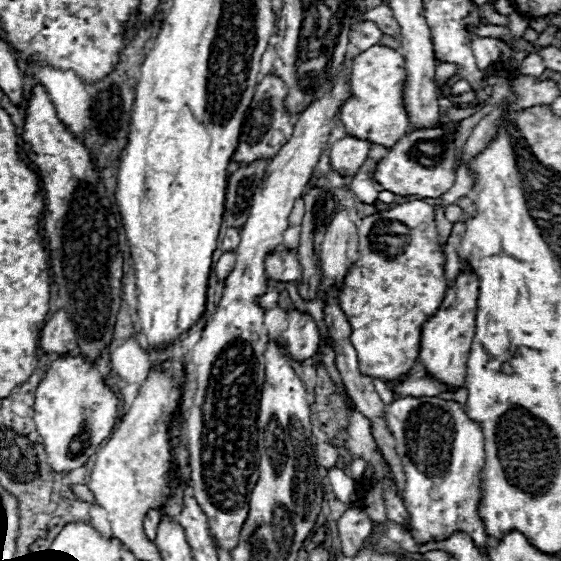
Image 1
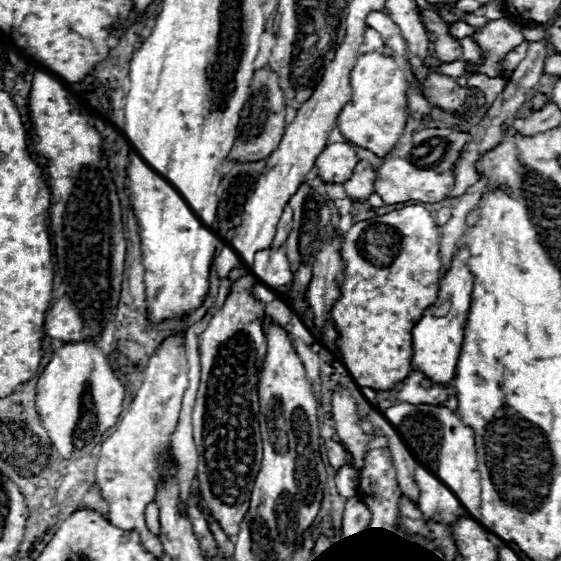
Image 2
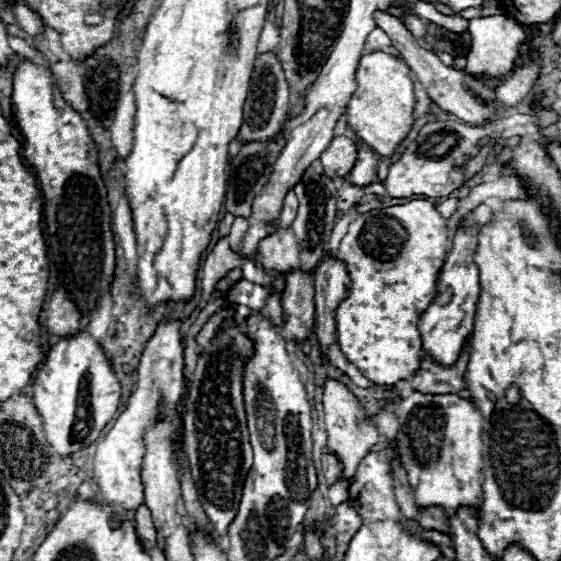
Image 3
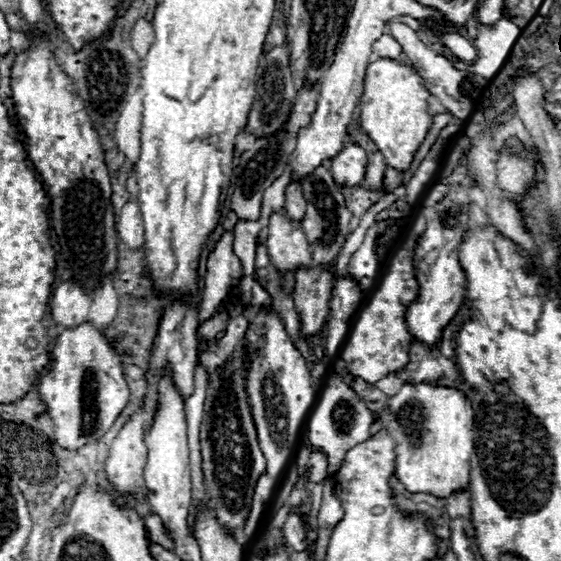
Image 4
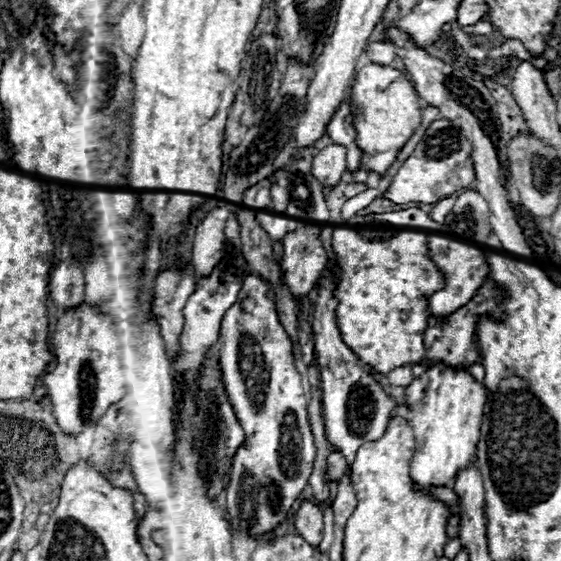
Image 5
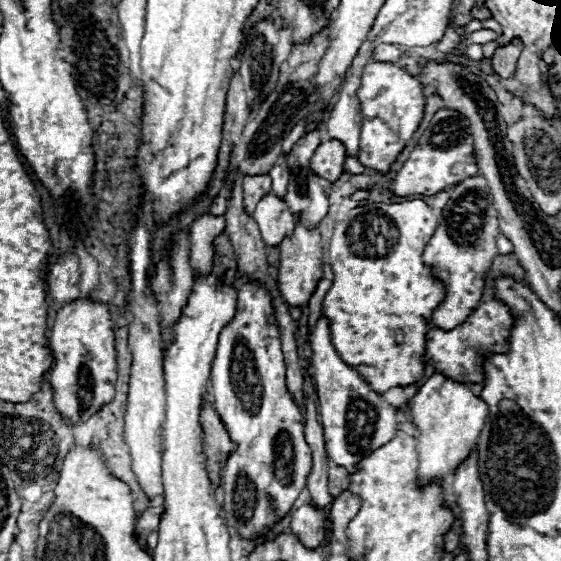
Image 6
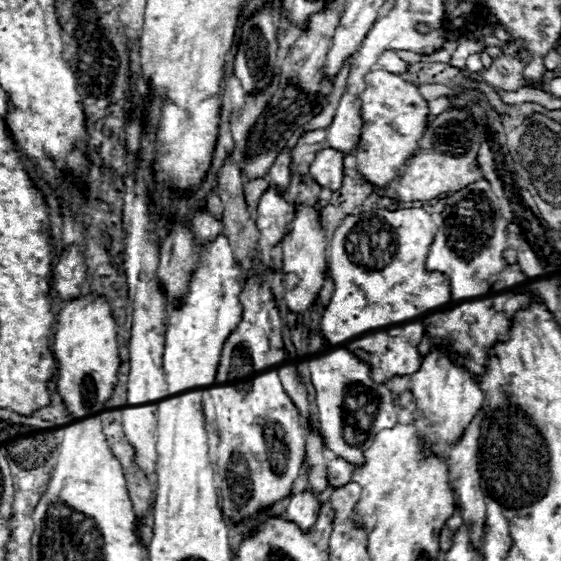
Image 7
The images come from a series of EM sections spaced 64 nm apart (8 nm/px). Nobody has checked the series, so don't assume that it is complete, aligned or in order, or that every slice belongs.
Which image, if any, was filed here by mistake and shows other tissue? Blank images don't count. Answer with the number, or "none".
none

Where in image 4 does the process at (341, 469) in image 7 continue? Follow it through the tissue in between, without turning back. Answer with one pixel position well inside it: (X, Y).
(317, 460)

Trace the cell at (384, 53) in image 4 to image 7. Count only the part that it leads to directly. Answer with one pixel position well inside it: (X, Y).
(390, 61)

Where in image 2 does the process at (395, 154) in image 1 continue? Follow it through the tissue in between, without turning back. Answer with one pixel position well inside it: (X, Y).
(422, 168)

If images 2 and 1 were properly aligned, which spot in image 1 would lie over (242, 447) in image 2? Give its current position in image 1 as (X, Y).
(236, 453)

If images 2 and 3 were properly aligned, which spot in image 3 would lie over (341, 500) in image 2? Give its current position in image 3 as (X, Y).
(334, 507)

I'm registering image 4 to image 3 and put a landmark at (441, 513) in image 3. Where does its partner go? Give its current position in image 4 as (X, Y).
(433, 508)

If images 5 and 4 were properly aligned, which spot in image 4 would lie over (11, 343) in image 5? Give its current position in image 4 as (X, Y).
(12, 348)

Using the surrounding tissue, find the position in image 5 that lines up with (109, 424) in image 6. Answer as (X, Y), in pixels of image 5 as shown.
(111, 422)

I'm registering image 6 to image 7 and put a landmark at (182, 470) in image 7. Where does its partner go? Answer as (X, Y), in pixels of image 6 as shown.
(184, 475)

